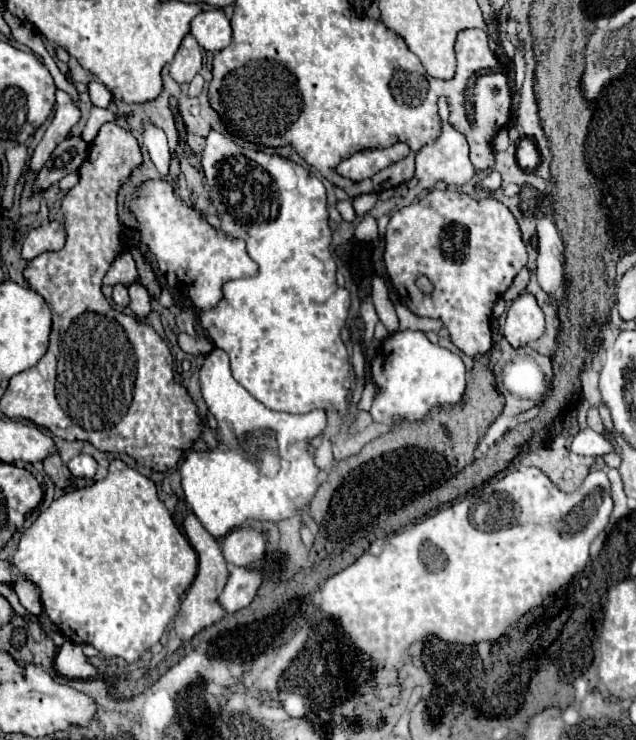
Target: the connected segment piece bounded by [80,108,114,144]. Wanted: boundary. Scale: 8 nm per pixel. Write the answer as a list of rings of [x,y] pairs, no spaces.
[[[92,108],[90,118],[88,118],[88,122],[86,122],[86,126],[84,126],[80,138],[90,144],[90,142],[96,138],[100,126],[102,126],[104,122],[110,122],[110,120],[114,120],[114,114],[112,114],[112,112],[104,110],[104,108]]]

